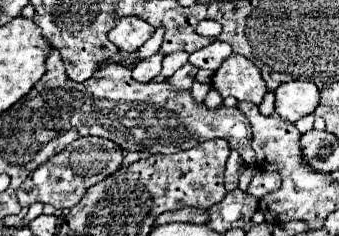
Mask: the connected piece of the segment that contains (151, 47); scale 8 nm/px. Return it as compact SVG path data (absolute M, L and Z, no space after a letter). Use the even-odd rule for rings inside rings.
M158 27L156 33L150 37L150 41L138 51L138 59L146 59L150 55L154 55L158 49L160 49L160 43L162 43L162 37L164 37L164 29Z

